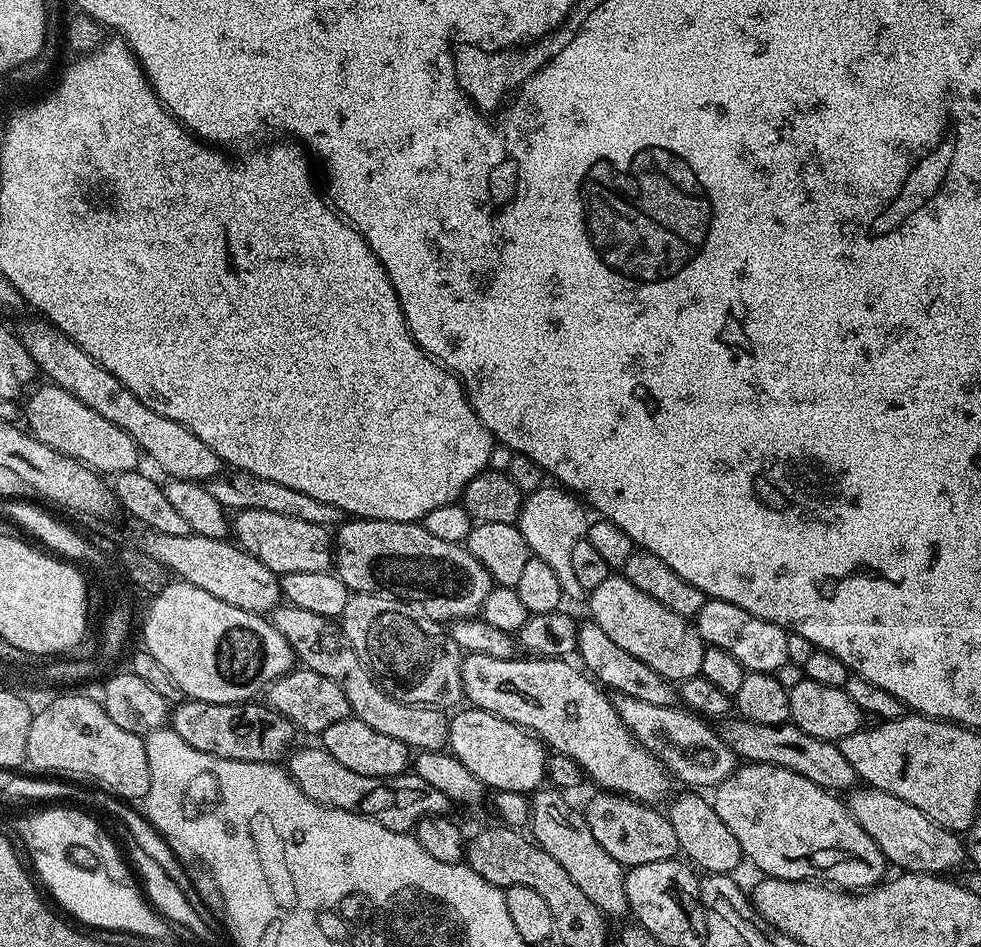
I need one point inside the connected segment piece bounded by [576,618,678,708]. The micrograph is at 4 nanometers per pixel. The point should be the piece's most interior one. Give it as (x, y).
(610, 665)

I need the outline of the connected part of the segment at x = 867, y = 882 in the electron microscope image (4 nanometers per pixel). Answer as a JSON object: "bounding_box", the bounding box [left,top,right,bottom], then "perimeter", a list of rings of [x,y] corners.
{"bounding_box":[711,763,886,890],"perimeter":[[[741,763],[732,775],[716,785],[711,801],[718,818],[722,818],[730,834],[738,838],[741,853],[754,861],[765,877],[823,882],[841,890],[867,890],[885,879],[886,861],[882,850],[878,850],[874,838],[858,826],[847,803],[835,791],[810,782],[810,778],[802,774],[794,774],[794,770],[773,764]]]}

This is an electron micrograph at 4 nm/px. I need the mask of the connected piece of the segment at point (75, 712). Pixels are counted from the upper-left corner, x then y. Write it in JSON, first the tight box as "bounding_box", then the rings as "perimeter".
{"bounding_box":[27,696,150,802],"perimeter":[[[60,696],[33,715],[27,763],[33,764],[40,774],[59,774],[64,778],[77,776],[80,780],[89,780],[125,802],[143,801],[150,790],[150,762],[146,762],[144,737],[130,730],[122,730],[122,726],[117,726],[110,714],[106,714],[103,703],[88,696]]]}

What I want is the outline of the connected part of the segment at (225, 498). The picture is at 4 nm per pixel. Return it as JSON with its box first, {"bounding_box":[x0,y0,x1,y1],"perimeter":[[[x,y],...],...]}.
{"bounding_box":[206,470,342,529],"perimeter":[[[224,470],[219,476],[207,481],[206,486],[214,497],[214,502],[218,502],[233,513],[242,510],[270,510],[274,514],[299,518],[302,522],[314,522],[327,529],[339,525],[342,520],[342,513],[338,506],[330,506],[330,502],[310,498],[310,494],[302,494],[302,490],[293,490],[291,486],[282,486],[282,482],[270,482],[270,478],[258,478],[258,474],[239,470]]]}

